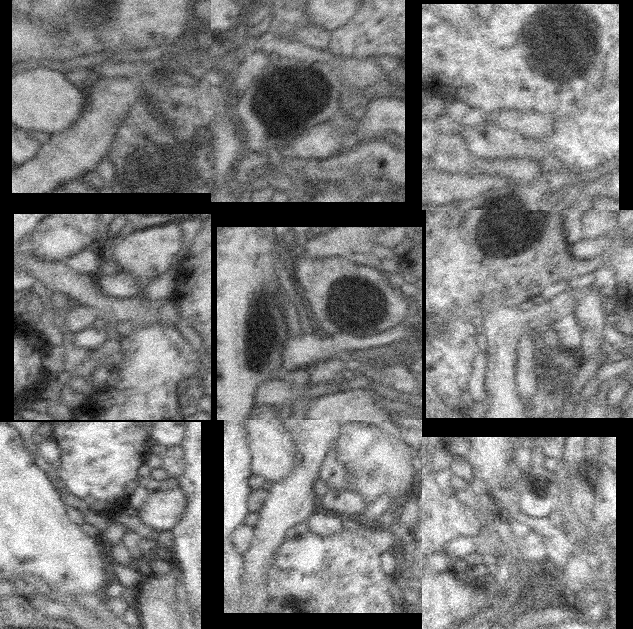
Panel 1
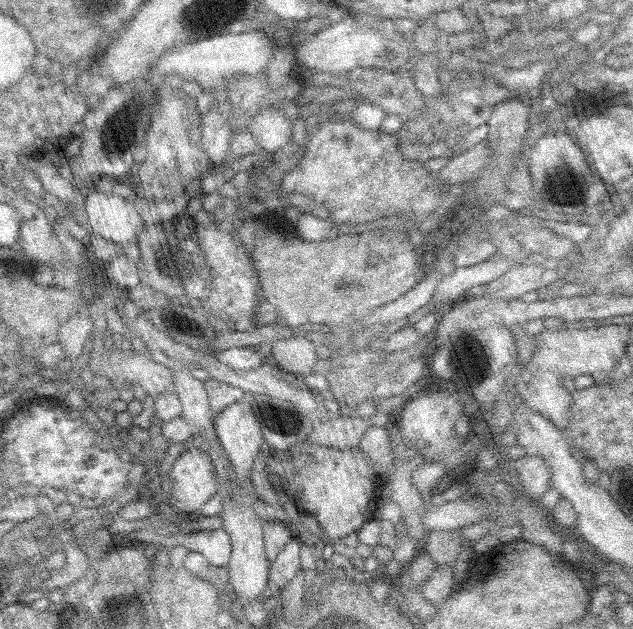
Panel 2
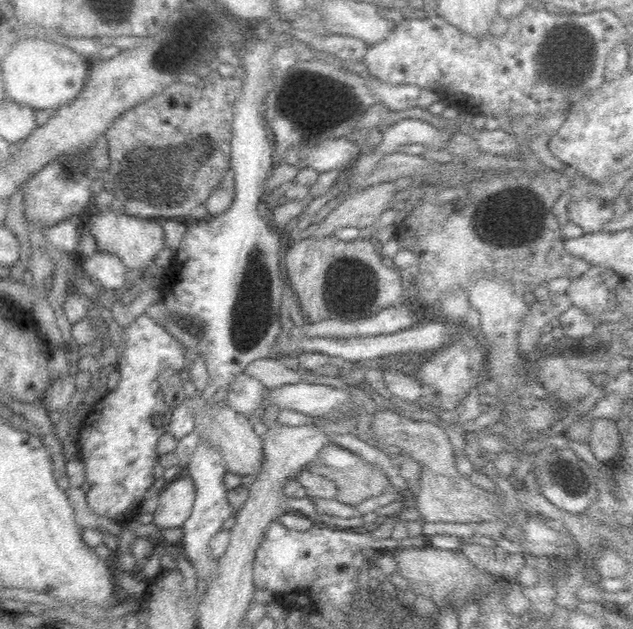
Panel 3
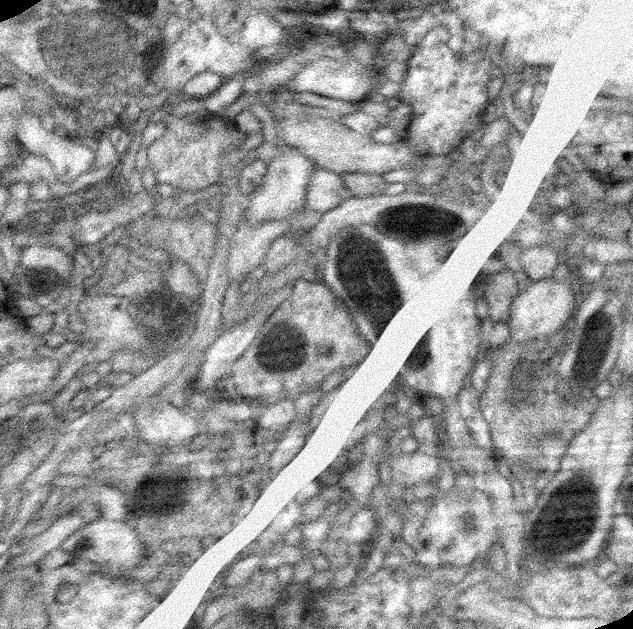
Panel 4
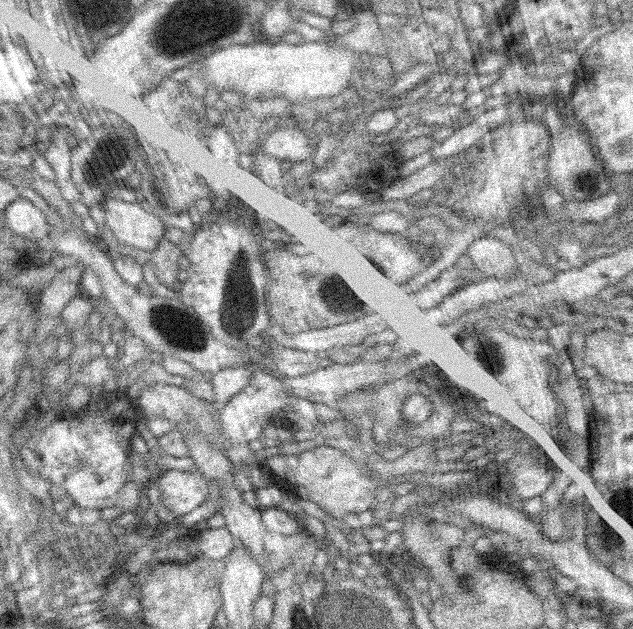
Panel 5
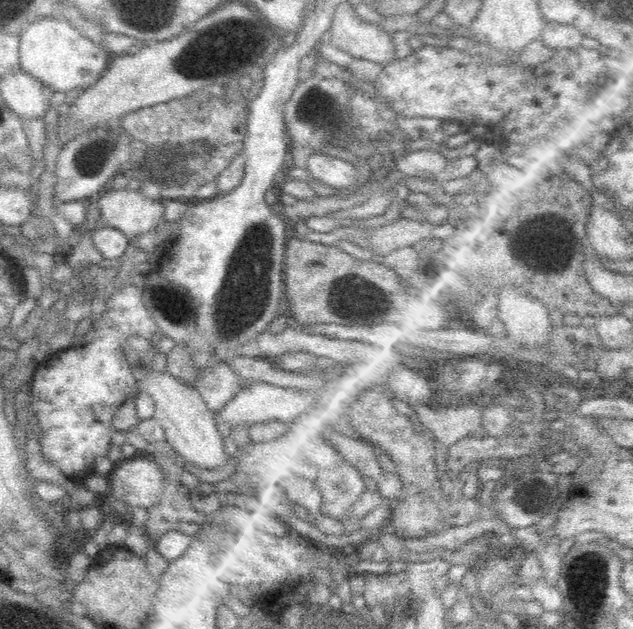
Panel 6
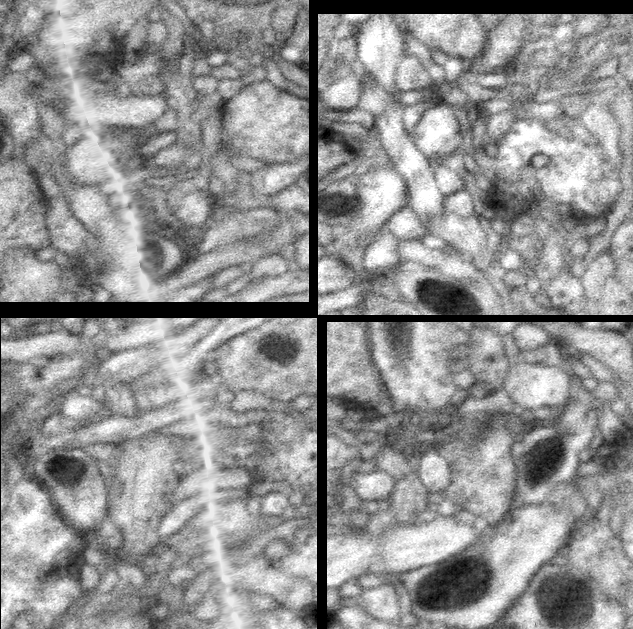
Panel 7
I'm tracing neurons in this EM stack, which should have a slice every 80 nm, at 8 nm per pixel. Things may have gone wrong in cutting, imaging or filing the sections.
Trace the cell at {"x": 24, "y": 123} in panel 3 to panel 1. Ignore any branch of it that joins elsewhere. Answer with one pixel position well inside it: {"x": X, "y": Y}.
{"x": 18, "y": 147}

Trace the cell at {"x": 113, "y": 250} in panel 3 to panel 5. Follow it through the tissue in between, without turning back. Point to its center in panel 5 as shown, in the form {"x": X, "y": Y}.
{"x": 137, "y": 226}

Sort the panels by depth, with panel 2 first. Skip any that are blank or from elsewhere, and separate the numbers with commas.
2, 7, 5, 4, 6, 3, 1

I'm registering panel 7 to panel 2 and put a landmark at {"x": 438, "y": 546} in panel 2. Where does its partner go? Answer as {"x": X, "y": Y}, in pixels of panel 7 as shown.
{"x": 157, "y": 82}

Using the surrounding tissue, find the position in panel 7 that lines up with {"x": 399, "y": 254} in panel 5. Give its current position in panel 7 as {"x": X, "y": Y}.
{"x": 237, "y": 364}

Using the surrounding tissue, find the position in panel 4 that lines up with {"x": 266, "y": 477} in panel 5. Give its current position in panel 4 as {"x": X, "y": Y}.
{"x": 239, "y": 116}

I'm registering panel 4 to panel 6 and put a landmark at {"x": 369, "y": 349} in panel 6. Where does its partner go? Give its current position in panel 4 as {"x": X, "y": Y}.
{"x": 241, "y": 311}

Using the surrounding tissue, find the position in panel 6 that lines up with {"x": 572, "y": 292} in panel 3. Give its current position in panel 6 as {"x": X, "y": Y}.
{"x": 604, "y": 335}

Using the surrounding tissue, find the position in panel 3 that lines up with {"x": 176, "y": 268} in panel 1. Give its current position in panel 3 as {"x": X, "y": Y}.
{"x": 163, "y": 272}

